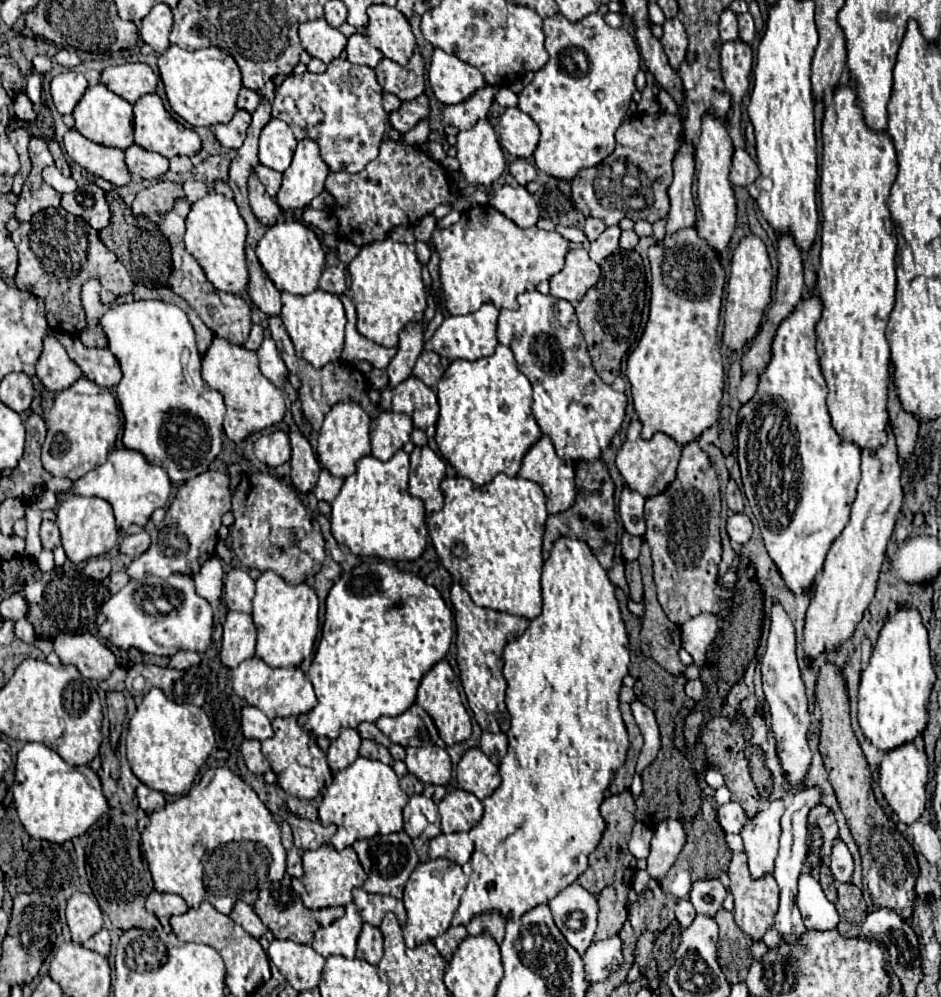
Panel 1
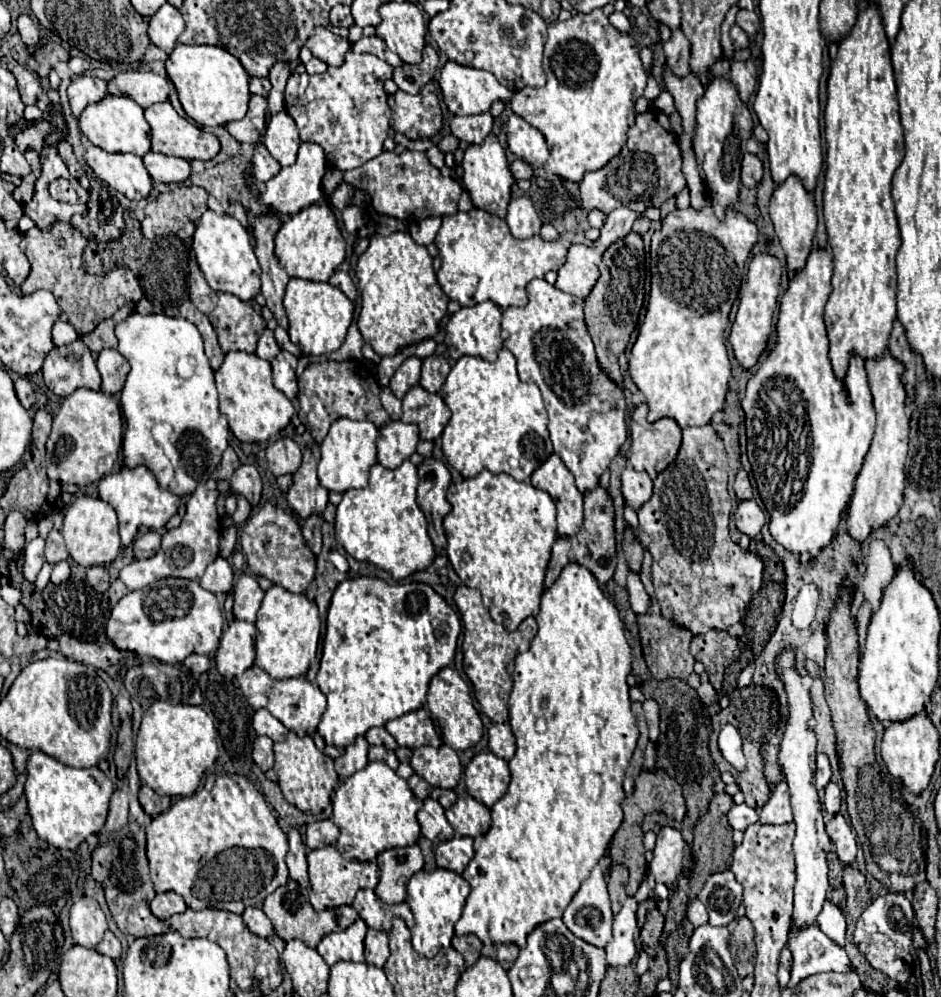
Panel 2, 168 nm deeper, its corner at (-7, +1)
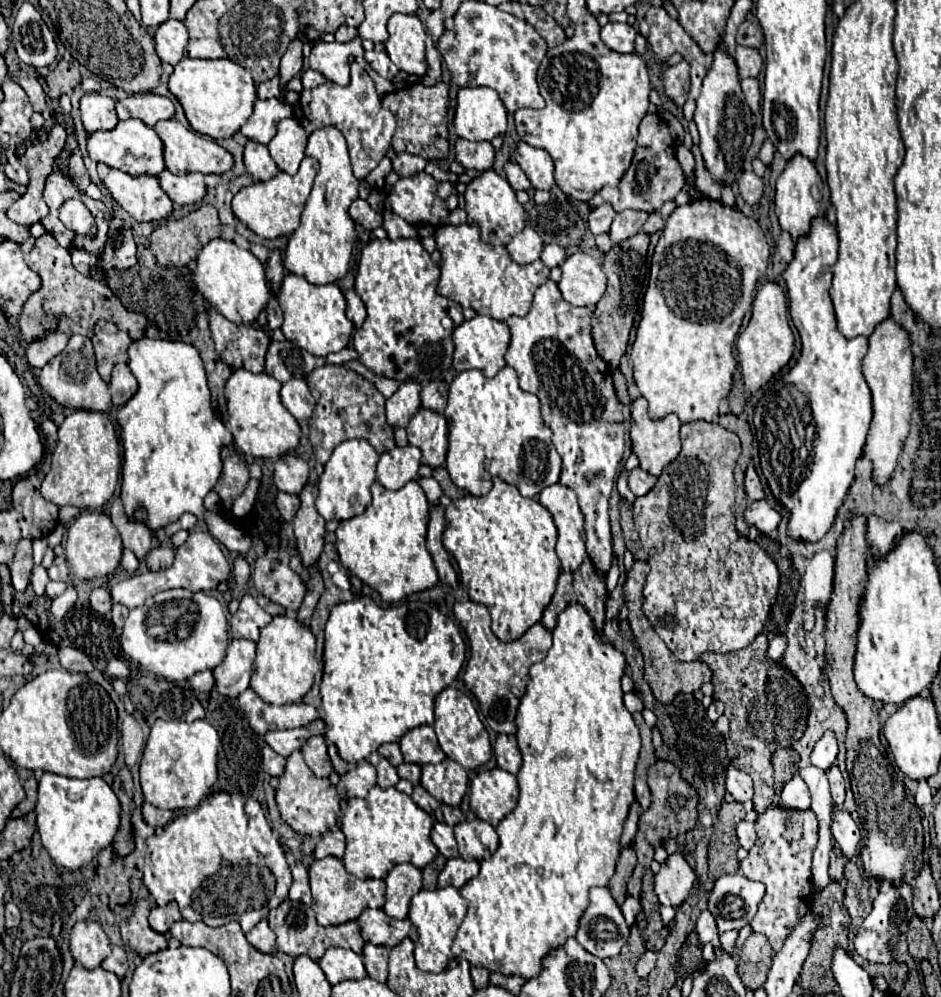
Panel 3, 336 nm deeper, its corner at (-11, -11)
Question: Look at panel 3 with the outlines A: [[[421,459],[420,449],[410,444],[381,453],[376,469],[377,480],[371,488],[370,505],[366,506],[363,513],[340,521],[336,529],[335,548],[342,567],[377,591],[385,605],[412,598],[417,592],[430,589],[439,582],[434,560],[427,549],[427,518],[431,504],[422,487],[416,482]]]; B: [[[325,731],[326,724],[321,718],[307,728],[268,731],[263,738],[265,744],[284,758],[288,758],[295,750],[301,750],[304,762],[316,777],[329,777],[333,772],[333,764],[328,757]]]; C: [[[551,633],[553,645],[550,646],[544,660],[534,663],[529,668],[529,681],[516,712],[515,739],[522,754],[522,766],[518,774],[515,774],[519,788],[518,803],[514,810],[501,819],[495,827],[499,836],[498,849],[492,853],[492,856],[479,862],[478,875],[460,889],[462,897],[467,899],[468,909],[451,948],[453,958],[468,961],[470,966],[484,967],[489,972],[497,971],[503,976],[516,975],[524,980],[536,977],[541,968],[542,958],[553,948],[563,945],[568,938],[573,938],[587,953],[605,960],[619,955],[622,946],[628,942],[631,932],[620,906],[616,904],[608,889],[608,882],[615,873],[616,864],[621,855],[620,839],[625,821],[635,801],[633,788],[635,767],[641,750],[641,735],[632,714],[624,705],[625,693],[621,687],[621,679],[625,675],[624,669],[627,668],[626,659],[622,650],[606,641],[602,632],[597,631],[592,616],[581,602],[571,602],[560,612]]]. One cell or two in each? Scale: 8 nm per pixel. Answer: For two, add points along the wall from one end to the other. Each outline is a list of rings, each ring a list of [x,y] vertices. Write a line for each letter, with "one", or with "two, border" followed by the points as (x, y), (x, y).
A: two, border (376, 480), (391, 490), (401, 487), (408, 480), (415, 480)
B: two, border (323, 735), (321, 733), (312, 734), (302, 744), (301, 749)
C: two, border (607, 886), (594, 885), (589, 889), (588, 903), (577, 922), (574, 937)

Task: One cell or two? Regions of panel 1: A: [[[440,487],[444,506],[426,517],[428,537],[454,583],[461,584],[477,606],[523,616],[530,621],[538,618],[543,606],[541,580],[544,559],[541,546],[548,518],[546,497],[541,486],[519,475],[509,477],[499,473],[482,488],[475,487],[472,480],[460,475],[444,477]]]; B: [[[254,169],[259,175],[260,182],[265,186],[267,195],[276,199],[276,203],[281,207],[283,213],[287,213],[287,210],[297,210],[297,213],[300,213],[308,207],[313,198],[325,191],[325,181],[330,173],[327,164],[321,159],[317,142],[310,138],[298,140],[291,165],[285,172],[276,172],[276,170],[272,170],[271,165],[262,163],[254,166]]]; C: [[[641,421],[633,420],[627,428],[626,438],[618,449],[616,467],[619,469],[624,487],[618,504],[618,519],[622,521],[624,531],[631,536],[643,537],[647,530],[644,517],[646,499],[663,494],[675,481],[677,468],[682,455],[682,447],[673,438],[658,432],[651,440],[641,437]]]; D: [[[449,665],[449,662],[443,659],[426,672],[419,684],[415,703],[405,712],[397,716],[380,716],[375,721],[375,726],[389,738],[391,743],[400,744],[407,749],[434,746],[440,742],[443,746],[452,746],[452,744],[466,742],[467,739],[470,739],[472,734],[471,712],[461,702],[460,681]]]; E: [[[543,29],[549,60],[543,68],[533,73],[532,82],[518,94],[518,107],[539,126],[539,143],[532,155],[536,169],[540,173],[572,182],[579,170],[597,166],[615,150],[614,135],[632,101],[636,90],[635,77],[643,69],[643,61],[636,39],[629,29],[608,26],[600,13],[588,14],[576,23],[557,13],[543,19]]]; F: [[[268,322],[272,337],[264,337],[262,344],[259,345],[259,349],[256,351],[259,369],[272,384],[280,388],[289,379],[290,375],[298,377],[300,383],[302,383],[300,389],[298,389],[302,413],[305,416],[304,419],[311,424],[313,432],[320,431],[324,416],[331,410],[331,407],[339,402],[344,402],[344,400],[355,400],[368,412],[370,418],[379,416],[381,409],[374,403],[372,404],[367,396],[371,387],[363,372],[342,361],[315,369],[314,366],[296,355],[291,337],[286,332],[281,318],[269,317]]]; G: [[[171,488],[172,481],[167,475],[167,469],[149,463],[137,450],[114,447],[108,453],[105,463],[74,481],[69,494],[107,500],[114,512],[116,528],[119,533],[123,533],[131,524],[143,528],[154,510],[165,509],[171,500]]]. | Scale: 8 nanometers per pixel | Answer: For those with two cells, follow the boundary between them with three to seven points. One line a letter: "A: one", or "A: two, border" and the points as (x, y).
A: one
B: two, border (282, 172), (281, 183), (275, 195), (276, 198)
C: two, border (624, 487), (634, 489), (645, 499)
D: two, border (415, 703), (432, 719), (441, 741)
E: one
F: two, border (272, 337), (280, 356), (289, 375)
G: one

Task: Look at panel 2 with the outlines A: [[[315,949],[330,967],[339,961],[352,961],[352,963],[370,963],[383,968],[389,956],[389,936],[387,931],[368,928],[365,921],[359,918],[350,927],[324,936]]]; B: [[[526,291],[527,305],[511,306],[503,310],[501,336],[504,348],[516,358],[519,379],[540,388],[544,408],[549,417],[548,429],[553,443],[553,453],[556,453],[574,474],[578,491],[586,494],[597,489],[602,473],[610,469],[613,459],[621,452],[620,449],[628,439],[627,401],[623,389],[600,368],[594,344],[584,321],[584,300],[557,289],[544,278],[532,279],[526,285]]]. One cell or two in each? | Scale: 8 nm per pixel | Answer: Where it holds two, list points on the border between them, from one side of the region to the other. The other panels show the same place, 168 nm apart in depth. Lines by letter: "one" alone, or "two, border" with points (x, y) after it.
A: two, border (369, 928), (363, 939), (365, 961)
B: one

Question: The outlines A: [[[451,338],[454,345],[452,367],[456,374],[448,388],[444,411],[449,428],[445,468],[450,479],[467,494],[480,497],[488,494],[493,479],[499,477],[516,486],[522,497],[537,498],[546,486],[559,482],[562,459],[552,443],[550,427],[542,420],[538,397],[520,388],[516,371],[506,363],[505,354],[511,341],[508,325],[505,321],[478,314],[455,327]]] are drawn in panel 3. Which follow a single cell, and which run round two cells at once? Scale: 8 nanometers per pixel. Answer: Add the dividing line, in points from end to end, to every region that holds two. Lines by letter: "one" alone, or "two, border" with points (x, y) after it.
A: two, border (506, 365), (491, 377), (486, 376), (477, 368), (467, 368), (456, 373)

